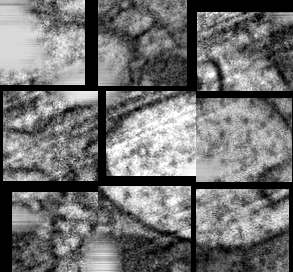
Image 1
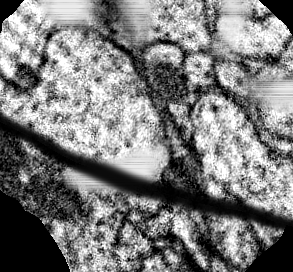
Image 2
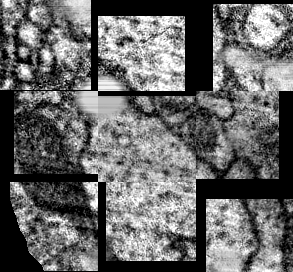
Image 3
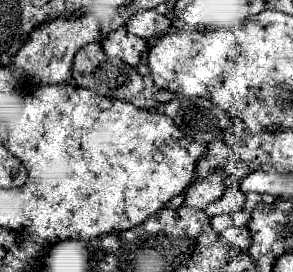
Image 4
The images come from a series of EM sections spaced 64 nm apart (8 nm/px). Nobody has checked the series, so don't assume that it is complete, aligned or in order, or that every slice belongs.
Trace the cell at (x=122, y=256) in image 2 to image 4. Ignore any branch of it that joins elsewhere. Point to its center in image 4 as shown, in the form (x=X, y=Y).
(x=240, y=238)

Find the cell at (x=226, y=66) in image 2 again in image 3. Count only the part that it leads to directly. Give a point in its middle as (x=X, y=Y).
(x=245, y=71)

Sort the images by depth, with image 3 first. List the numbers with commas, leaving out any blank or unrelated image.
3, 1, 4, 2

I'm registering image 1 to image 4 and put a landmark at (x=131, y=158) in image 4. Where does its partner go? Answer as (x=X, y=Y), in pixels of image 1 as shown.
(x=168, y=153)

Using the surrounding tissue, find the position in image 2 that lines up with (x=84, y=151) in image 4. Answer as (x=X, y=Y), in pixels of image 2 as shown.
(x=89, y=115)

